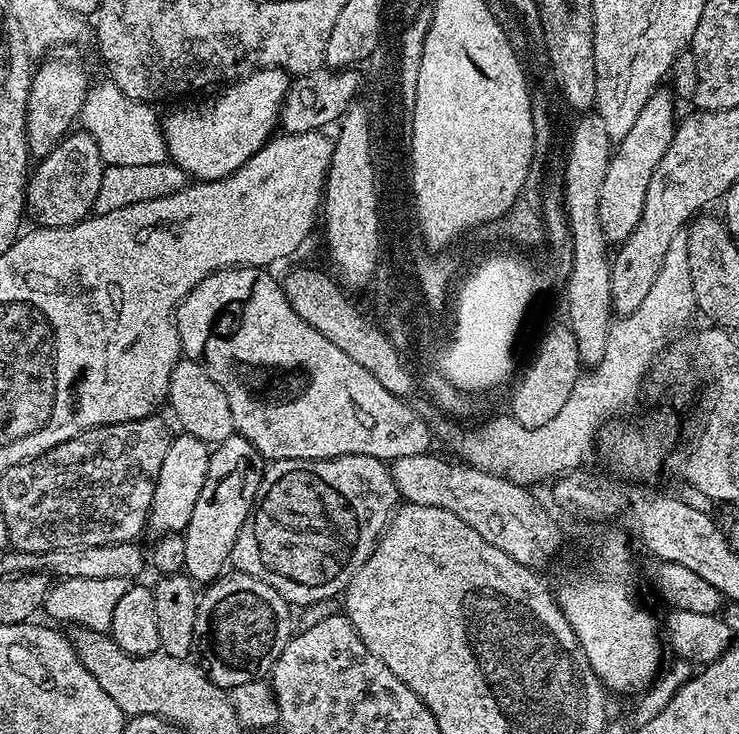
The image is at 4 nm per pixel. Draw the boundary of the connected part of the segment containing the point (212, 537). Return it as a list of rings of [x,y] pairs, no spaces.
[[[233,434],[211,449],[206,482],[202,482],[202,494],[198,494],[198,502],[194,502],[194,514],[190,514],[190,522],[182,533],[186,542],[184,572],[197,585],[207,586],[219,580],[225,571],[234,550],[234,542],[262,491],[265,476],[266,464],[260,451],[244,436]]]

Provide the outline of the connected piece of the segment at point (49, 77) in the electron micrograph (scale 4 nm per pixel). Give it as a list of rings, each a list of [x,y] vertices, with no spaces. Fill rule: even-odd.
[[[45,59],[35,69],[32,78],[31,90],[28,92],[27,104],[27,144],[29,155],[36,160],[44,157],[60,143],[61,140],[71,131],[75,122],[79,119],[81,106],[85,102],[90,87],[90,81],[86,78],[83,66],[74,60],[52,60]]]

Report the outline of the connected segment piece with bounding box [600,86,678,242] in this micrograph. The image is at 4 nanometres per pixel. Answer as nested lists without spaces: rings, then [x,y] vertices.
[[[667,87],[657,88],[646,98],[646,106],[642,106],[638,118],[634,118],[634,126],[626,133],[626,138],[615,141],[600,191],[600,229],[604,231],[605,241],[623,242],[634,226],[638,226],[646,200],[646,186],[650,186],[650,178],[654,178],[654,170],[658,162],[662,162],[662,154],[666,154],[676,133],[676,104],[677,97]]]

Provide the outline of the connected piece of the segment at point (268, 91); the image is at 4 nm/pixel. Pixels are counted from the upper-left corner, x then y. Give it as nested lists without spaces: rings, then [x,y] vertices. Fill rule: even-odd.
[[[257,68],[229,83],[221,96],[197,108],[180,108],[162,120],[171,163],[197,181],[232,176],[277,131],[280,108],[288,93],[289,73],[280,68]]]

